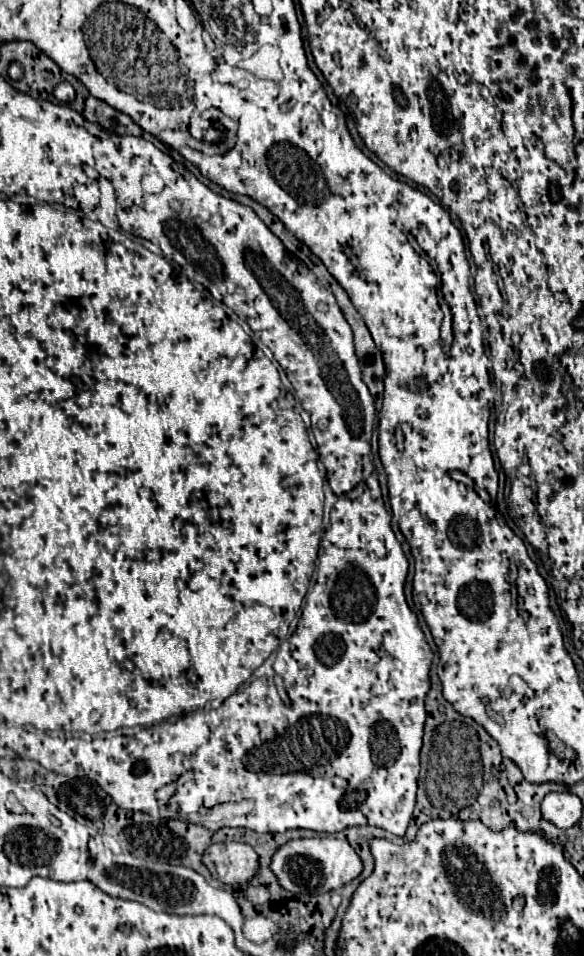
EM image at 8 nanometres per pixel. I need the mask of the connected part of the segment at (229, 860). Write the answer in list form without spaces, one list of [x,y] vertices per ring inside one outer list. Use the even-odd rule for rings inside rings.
[[[214,843],[204,851],[202,863],[226,885],[242,885],[258,871],[258,855],[248,843]]]

